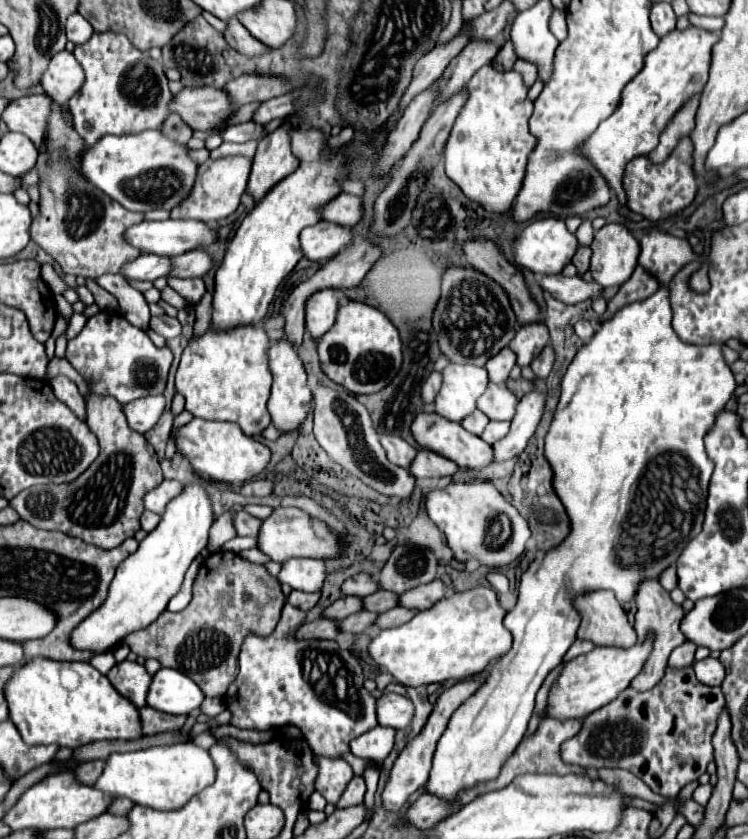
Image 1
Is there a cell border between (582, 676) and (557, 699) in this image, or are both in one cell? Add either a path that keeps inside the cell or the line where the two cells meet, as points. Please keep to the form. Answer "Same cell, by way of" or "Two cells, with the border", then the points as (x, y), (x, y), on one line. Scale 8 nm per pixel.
Same cell, by way of (575, 690)

